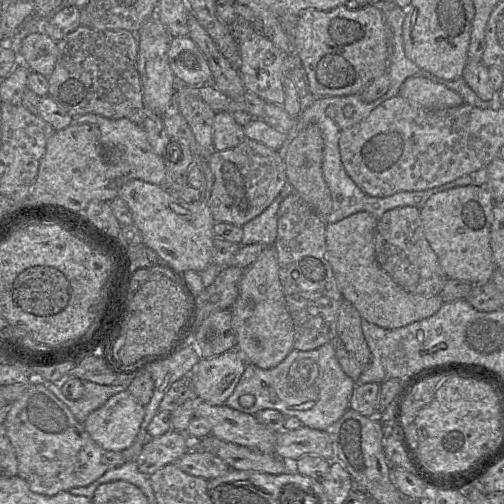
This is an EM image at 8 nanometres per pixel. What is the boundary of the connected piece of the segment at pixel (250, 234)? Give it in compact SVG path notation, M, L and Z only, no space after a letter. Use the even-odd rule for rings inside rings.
M287 181L274 201L257 217L245 223L242 227L243 236L240 246L261 243L273 246L278 229L278 211L283 199L294 193L293 186Z

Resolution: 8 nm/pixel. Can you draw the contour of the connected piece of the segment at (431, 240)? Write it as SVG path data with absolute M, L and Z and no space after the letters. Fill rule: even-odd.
M459 186L432 195L420 210L425 237L449 279L473 285L491 281L495 270L490 246L494 201L483 186Z

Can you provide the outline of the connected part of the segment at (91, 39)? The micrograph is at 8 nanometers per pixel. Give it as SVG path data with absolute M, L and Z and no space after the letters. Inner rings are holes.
M80 25L57 42L55 68L47 77L48 95L71 116L98 114L110 119L126 118L143 126L145 105L137 63L113 45L103 31Z

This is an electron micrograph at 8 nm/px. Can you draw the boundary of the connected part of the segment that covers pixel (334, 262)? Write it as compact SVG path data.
M361 211L326 226L327 259L343 300L354 306L362 320L385 329L404 327L434 315L444 303L440 295L421 296L405 291L377 263L374 243L377 222L371 213Z

